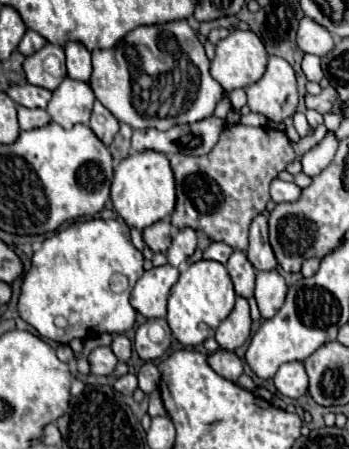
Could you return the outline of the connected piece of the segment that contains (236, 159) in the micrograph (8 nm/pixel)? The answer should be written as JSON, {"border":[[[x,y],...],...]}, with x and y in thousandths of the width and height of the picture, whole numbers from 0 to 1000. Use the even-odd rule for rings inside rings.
{"border":[[[650,278],[616,332],[582,350],[542,350],[519,341],[484,345],[490,376],[501,390],[501,416],[507,416],[507,457],[490,479],[490,497],[507,510],[547,506],[547,510],[582,514],[605,537],[633,537],[668,555],[702,559],[713,501],[759,465],[771,448],[771,408],[840,354],[845,354],[845,336],[828,310],[805,292],[777,283],[702,283],[702,278]]]}

